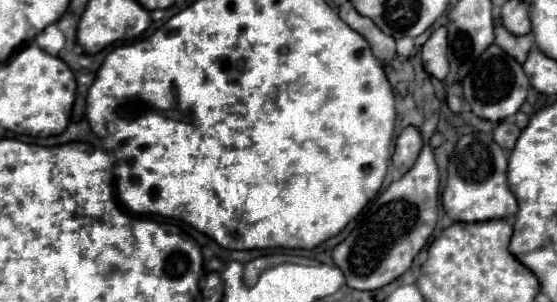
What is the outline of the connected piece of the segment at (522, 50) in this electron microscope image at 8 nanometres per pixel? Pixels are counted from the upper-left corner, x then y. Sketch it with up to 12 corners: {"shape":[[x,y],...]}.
{"shape":[[495,17],[495,43],[525,63],[535,47],[531,35],[515,37]]}

